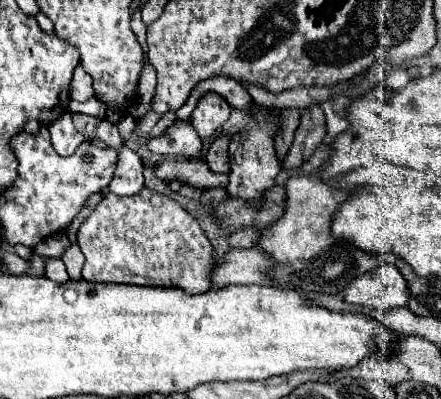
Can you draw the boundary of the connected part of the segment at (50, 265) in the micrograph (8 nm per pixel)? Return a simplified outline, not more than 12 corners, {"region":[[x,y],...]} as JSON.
{"region":[[46,257],[44,275],[56,283],[70,279],[60,259]]}

